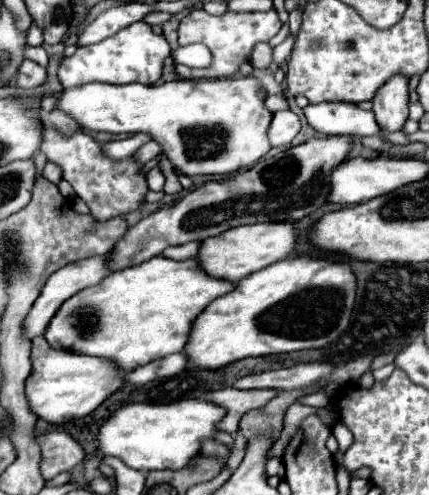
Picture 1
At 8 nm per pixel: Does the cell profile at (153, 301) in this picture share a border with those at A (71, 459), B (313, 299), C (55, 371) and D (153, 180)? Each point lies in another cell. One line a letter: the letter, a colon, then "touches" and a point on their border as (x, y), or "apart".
A: apart
B: touches (204, 311)
C: touches (83, 353)
D: apart

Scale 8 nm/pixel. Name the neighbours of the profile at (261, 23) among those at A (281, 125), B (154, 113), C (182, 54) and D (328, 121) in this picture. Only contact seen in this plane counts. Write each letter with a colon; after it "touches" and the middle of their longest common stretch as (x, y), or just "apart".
A: apart
B: touches (209, 78)
C: touches (197, 66)
D: apart

